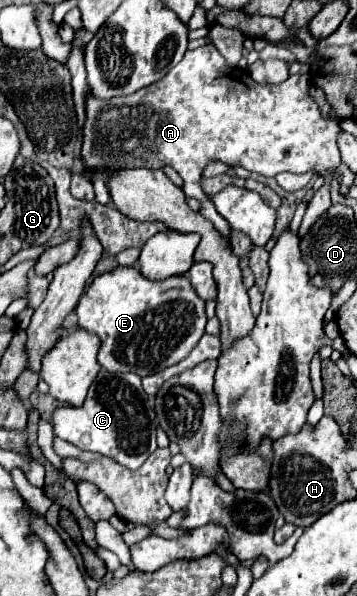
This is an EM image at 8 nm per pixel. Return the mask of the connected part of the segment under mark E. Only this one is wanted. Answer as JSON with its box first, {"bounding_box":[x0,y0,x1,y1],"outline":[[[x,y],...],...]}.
{"bounding_box":[77,266,205,376],"outline":[[[119,266],[111,272],[97,276],[89,290],[81,296],[77,304],[79,326],[101,338],[99,364],[113,372],[135,372],[139,376],[149,376],[161,372],[189,356],[205,334],[205,300],[199,298],[187,276],[171,276],[165,280],[147,280],[137,268]]]}

